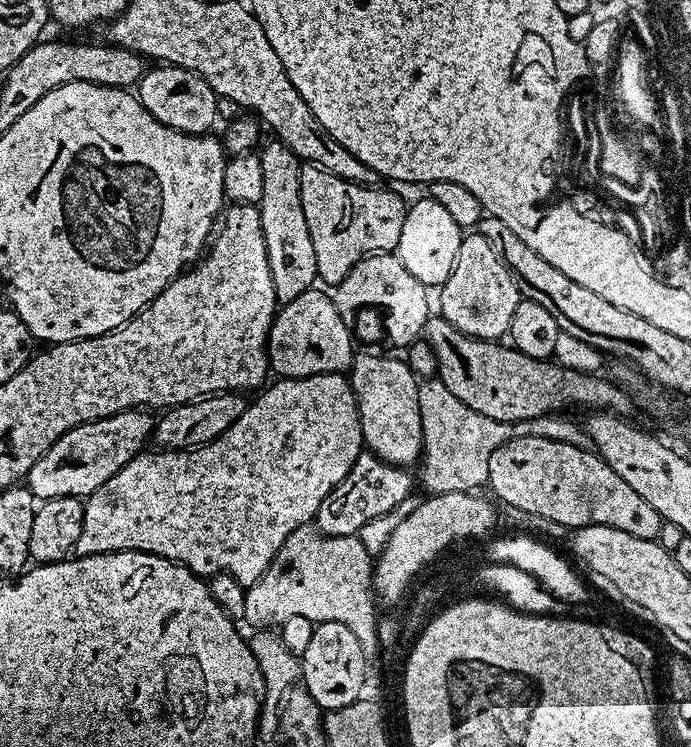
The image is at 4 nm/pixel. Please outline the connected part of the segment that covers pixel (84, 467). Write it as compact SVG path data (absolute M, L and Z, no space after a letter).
M148 410L119 412L101 420L74 426L66 430L62 438L54 441L40 455L38 462L34 462L34 466L30 466L26 486L40 502L67 496L86 498L91 492L98 490L102 482L110 482L110 478L114 478L114 474L122 470L122 466L140 455L147 445L144 443L152 440L153 427L154 416Z

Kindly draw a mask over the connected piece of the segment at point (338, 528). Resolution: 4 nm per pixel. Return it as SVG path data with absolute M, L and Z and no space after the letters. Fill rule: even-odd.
M361 451L354 466L350 466L346 478L342 478L342 482L338 482L338 486L334 486L330 494L326 494L322 506L318 506L315 527L326 536L359 534L366 522L386 514L386 510L394 510L394 506L413 495L414 476L408 472L411 471L407 467L388 464L377 458L373 452Z

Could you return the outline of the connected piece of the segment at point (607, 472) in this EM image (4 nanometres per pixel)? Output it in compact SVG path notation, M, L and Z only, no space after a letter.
M514 436L507 440L494 454L490 454L490 474L487 487L492 488L491 495L501 505L509 504L520 512L529 512L532 516L541 516L552 524L561 524L567 530L585 528L586 526L610 526L618 530L626 530L626 534L634 534L634 538L656 540L660 534L662 523L660 516L636 493L627 482L622 482L618 474L596 452L583 452L574 446L566 446L566 442L558 442L550 438L537 436Z

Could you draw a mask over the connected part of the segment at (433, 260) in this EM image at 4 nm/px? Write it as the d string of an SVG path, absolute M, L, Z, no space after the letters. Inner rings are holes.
M431 198L411 201L406 218L402 222L402 238L398 242L395 255L400 257L402 266L418 278L425 286L443 286L450 278L456 265L462 239L462 229L450 216L442 202Z

